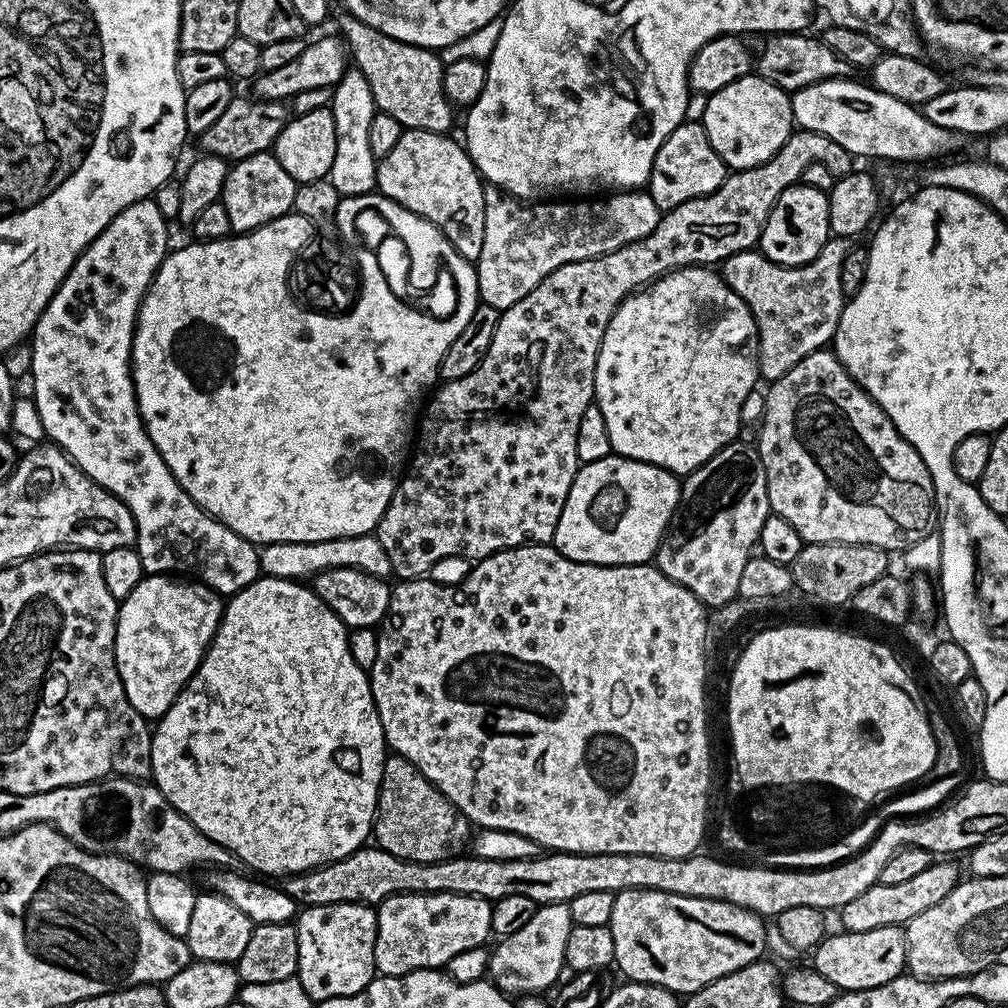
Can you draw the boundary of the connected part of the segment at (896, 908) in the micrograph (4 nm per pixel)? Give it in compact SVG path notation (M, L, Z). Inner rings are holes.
M934 862L922 870L922 874L917 874L915 878L909 878L907 882L897 882L894 886L885 884L875 884L870 886L870 890L858 894L851 902L846 902L846 906L838 909L840 916L839 927L845 932L861 932L862 930L878 930L878 926L894 926L899 924L906 926L922 910L930 910L930 906L938 906L950 890L954 890L962 873L948 862Z

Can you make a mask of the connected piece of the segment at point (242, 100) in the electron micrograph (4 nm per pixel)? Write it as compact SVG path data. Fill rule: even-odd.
M237 95L226 106L226 111L210 126L210 130L199 133L198 140L205 153L229 162L245 160L259 152L269 151L275 145L278 134L288 125L290 112L279 100L257 100L251 95Z

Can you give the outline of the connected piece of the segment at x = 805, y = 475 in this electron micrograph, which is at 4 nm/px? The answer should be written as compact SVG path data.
M835 351L806 354L798 366L767 387L760 437L754 440L754 447L766 470L771 515L786 518L805 544L865 544L878 546L889 554L908 549L934 531L936 491L926 462L898 434L878 402L850 378Z

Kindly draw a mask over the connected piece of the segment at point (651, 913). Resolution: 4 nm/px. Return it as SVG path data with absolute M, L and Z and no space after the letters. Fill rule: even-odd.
M635 888L615 893L614 914L608 927L614 934L614 964L617 969L620 967L624 978L637 984L653 984L677 994L697 992L710 982L753 964L765 955L768 946L769 925L758 913L730 902L666 894L662 890Z

